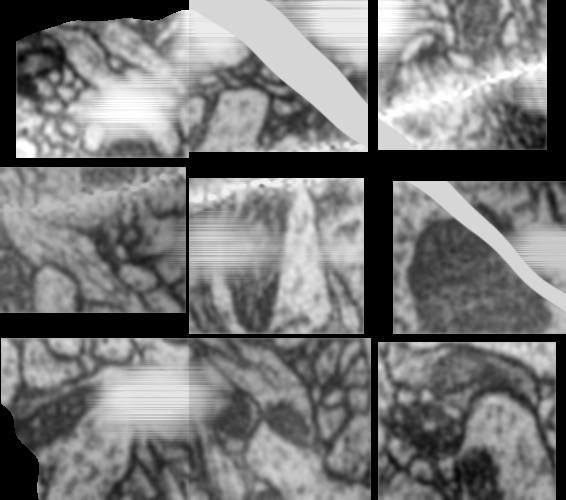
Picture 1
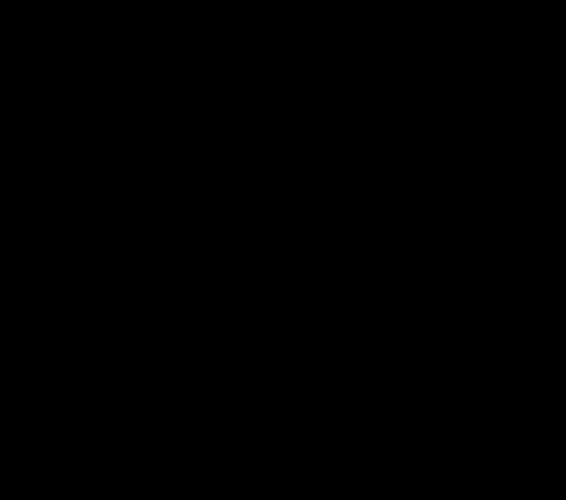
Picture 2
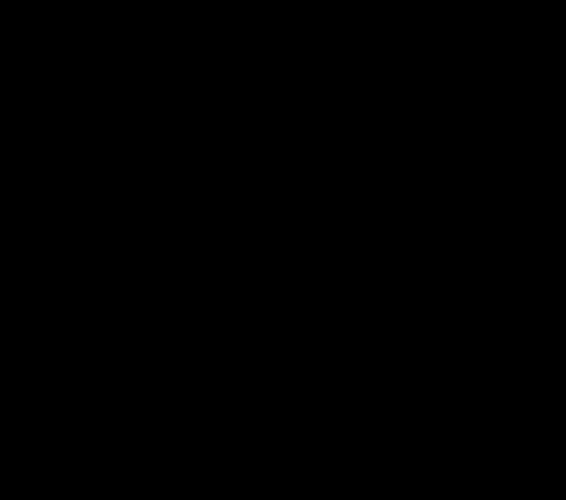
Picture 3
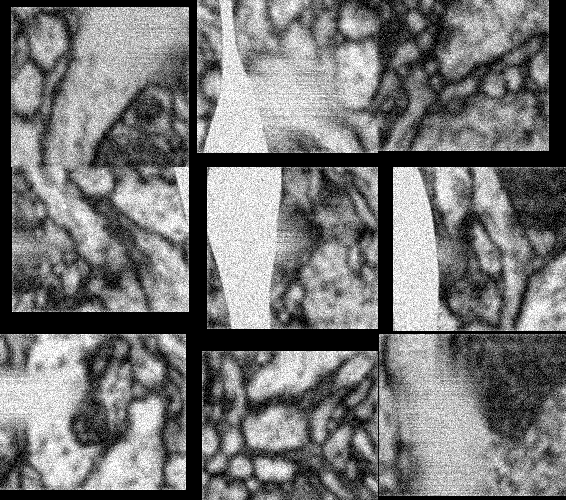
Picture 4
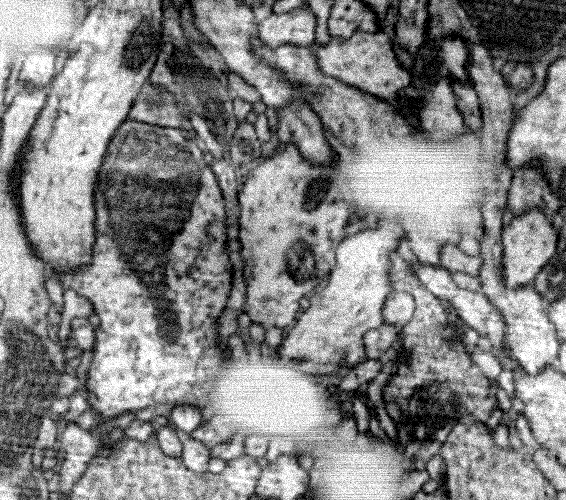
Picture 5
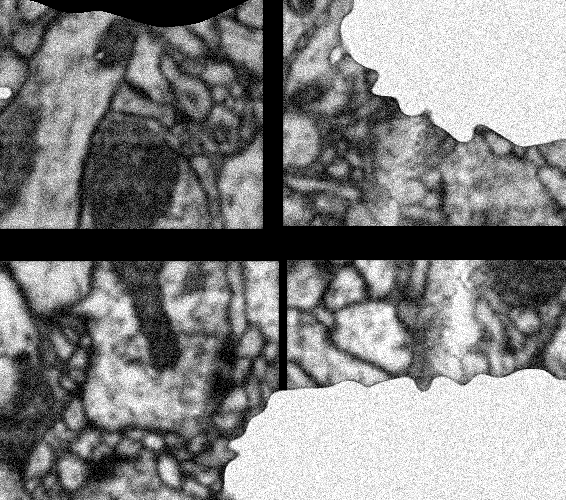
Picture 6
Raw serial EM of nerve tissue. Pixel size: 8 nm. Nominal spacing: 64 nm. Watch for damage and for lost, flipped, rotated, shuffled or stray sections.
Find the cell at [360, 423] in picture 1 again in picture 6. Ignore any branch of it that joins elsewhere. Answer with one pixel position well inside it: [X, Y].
[302, 287]

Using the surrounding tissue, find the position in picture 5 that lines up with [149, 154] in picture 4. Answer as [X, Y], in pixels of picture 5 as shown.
[160, 145]

